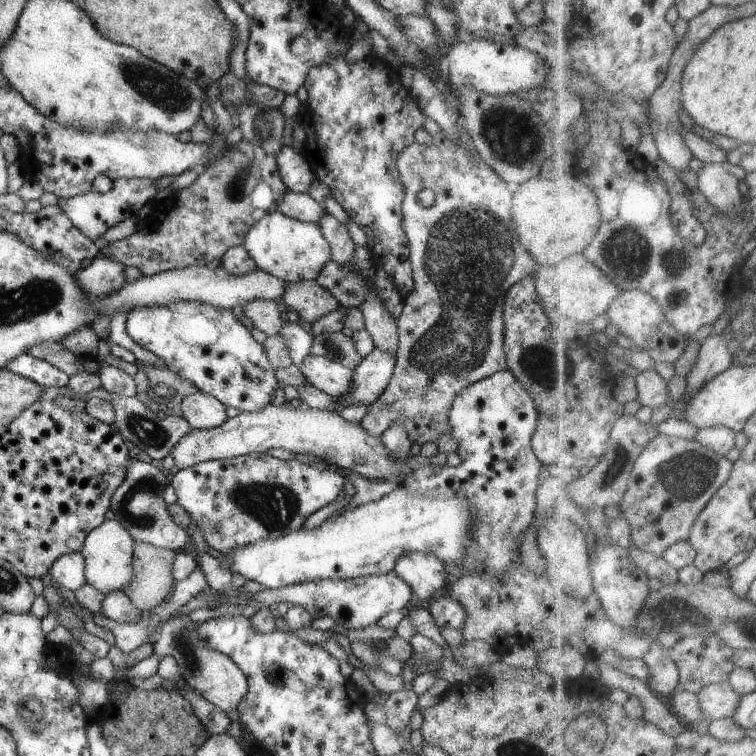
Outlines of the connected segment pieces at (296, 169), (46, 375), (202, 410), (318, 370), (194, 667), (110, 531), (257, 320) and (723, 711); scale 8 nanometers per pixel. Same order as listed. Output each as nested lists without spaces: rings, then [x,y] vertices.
[[[284,145],[284,148],[275,157],[278,174],[287,190],[308,193],[308,189],[316,178],[305,158],[303,149]]]
[[[26,353],[10,360],[6,369],[40,384],[50,392],[65,390],[69,382],[68,374],[56,368],[56,366],[52,366],[49,362],[44,362],[44,360],[34,358]]]
[[[202,391],[185,396],[178,407],[191,430],[213,429],[229,419],[226,415],[227,406]]]
[[[311,355],[304,358],[299,369],[309,385],[325,392],[328,396],[340,400],[342,396],[346,396],[346,392],[350,392],[354,371],[342,366],[339,362]]]
[[[190,612],[170,616],[160,627],[160,635],[151,642],[153,654],[156,654],[159,660],[171,654],[176,660],[180,676],[187,684],[206,701],[227,713],[232,708],[237,708],[238,702],[246,696],[247,678],[228,655],[212,650],[212,646],[208,646],[204,638],[198,638],[196,628],[198,628],[198,622],[190,620]]]
[[[106,519],[100,526],[91,530],[81,550],[85,562],[84,574],[87,584],[94,586],[104,594],[116,592],[116,590],[122,591],[125,586],[132,584],[134,542],[135,540],[128,534],[128,531],[116,519]]]
[[[256,298],[256,300],[244,302],[242,309],[244,314],[252,320],[253,326],[264,332],[267,337],[278,334],[280,328],[284,326],[282,312],[278,310],[274,300]]]
[[[731,682],[705,686],[699,696],[702,710],[711,722],[734,718],[740,710],[740,704],[744,698],[744,694],[738,692]]]

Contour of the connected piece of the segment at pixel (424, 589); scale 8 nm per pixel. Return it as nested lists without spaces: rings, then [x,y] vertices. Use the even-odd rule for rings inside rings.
[[[406,552],[400,554],[393,567],[394,574],[402,578],[420,604],[428,604],[434,599],[434,594],[444,590],[450,584],[443,562],[422,552]]]

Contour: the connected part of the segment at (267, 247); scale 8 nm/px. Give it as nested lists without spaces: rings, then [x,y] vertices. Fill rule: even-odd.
[[[268,212],[256,220],[245,234],[244,242],[250,258],[258,269],[271,274],[286,284],[301,280],[315,280],[322,267],[331,260],[330,245],[317,224],[284,216],[281,212]]]

